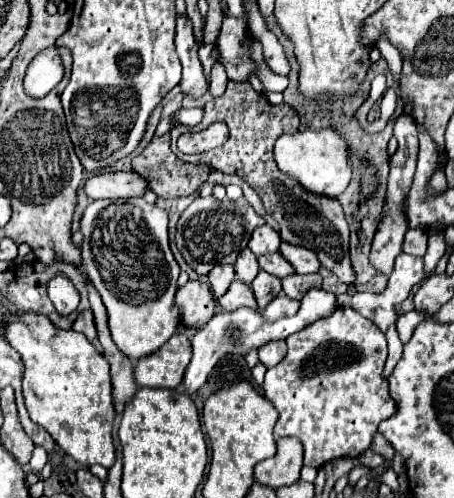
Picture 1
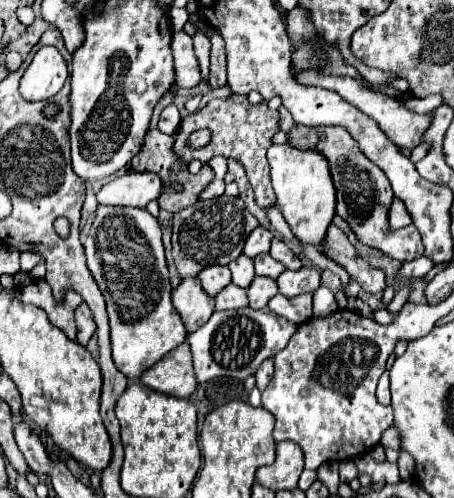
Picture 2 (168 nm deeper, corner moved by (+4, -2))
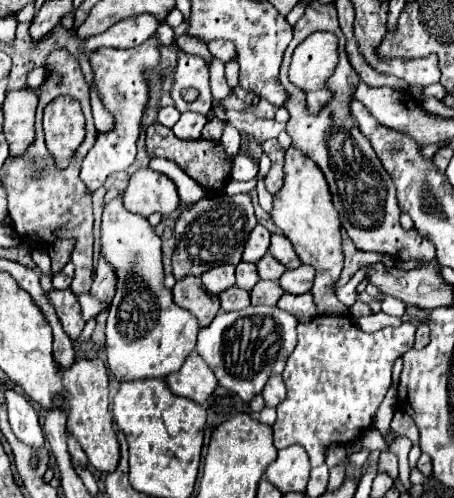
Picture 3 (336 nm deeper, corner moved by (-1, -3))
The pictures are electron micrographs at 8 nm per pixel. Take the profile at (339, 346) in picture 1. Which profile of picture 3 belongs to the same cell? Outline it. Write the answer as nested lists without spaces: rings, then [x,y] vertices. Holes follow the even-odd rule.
[[[318,316],[306,324],[298,324],[298,344],[286,362],[286,370],[282,374],[288,398],[276,408],[278,420],[274,424],[274,446],[288,448],[292,444],[304,446],[310,456],[312,466],[324,464],[326,448],[332,444],[352,444],[360,438],[364,430],[372,426],[372,418],[384,400],[390,384],[392,384],[392,366],[404,356],[414,344],[416,324],[404,322],[398,328],[382,328],[374,334],[366,334],[356,330],[348,316]]]

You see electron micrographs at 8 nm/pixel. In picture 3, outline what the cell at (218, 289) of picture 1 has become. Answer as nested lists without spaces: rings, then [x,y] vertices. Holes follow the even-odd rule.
[[[222,264],[222,266],[216,266],[208,272],[202,274],[202,284],[204,288],[210,292],[210,294],[220,294],[224,292],[226,288],[234,286],[236,284],[236,278],[234,278],[234,266],[232,264]]]

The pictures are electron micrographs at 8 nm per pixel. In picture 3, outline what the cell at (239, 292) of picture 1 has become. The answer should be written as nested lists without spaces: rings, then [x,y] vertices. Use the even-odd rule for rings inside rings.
[[[232,286],[220,294],[220,302],[222,302],[224,312],[242,310],[242,308],[250,306],[250,294],[238,286]]]

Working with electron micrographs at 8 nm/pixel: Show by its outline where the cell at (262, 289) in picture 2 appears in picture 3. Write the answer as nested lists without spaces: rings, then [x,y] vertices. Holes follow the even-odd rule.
[[[260,280],[260,282],[252,288],[252,292],[250,292],[254,306],[258,306],[258,304],[268,304],[268,306],[272,306],[272,304],[276,304],[276,302],[280,300],[282,294],[284,294],[282,286],[280,286],[278,282],[270,282],[270,280]]]

